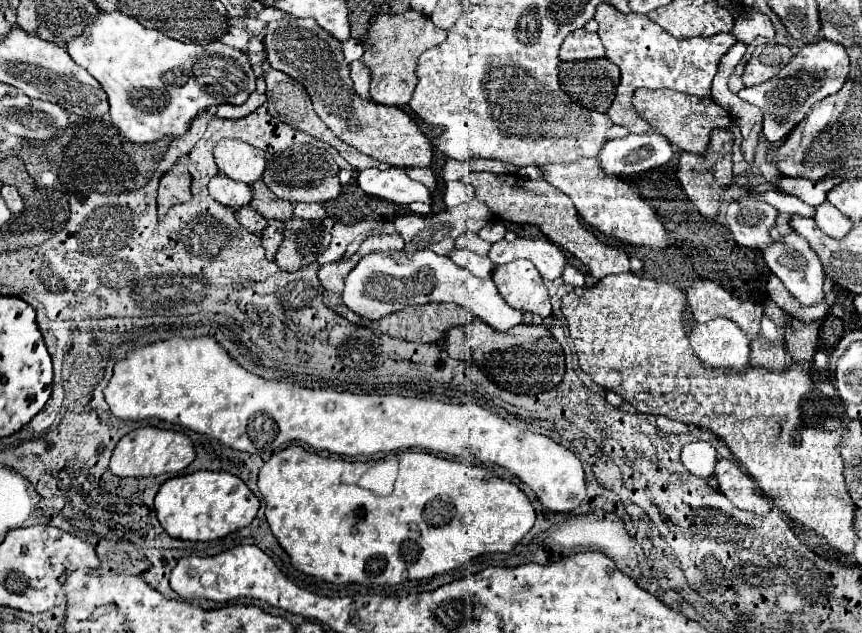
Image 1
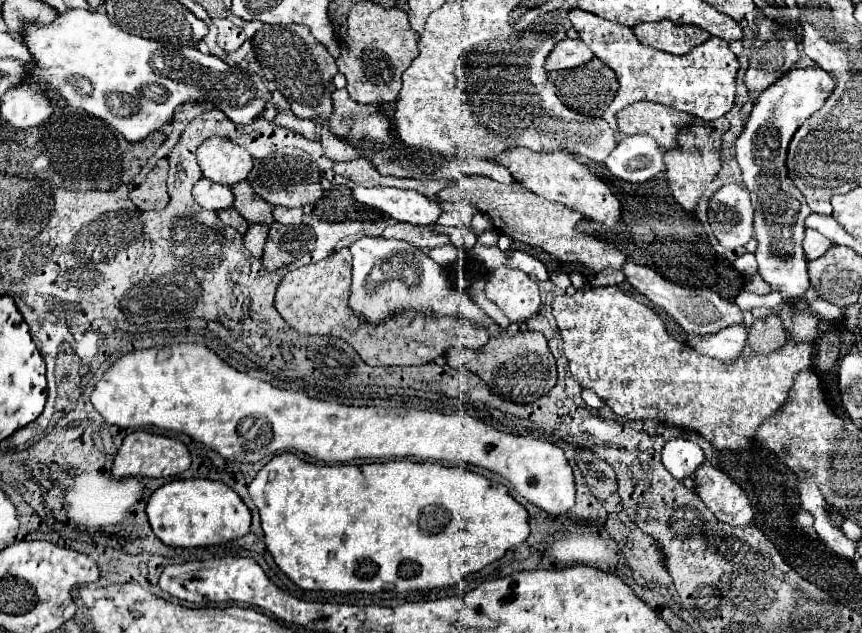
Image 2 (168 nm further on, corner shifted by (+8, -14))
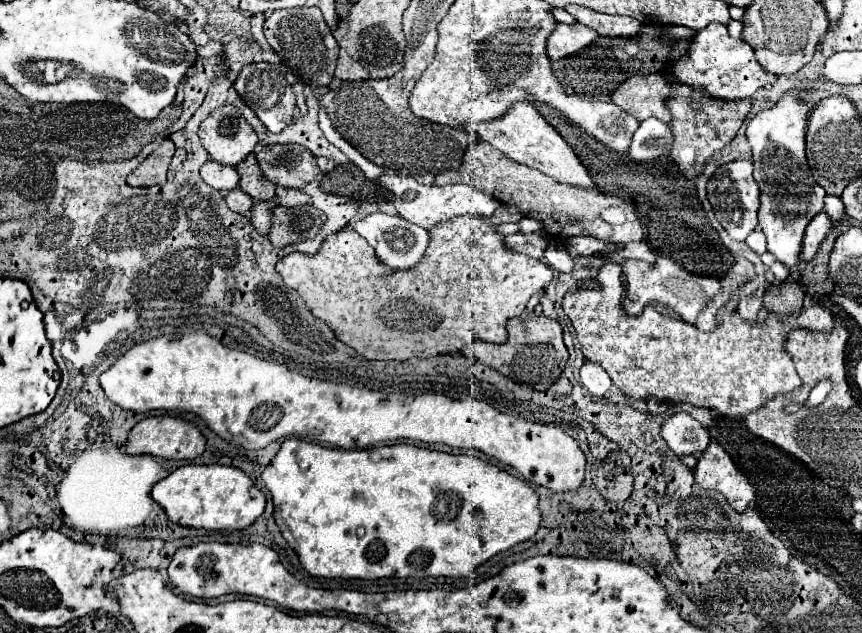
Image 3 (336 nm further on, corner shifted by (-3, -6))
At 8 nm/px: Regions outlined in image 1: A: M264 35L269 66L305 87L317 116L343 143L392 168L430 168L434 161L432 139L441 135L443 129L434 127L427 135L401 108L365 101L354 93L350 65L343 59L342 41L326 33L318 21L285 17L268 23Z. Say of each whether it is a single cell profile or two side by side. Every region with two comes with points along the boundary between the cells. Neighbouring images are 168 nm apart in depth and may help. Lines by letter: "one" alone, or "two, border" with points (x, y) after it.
A: one

